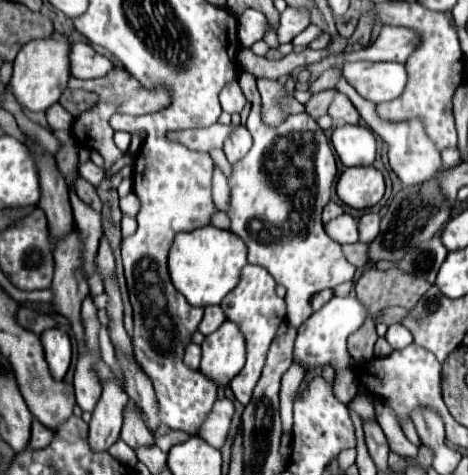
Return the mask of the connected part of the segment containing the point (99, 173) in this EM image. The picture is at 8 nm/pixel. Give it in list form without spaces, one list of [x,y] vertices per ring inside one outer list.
[[[90,160],[82,162],[80,168],[78,168],[78,172],[80,172],[80,176],[82,176],[86,182],[90,182],[90,184],[94,184],[94,186],[98,186],[98,184],[102,182],[102,178],[104,178],[104,170],[98,168],[96,164],[92,164]]]

